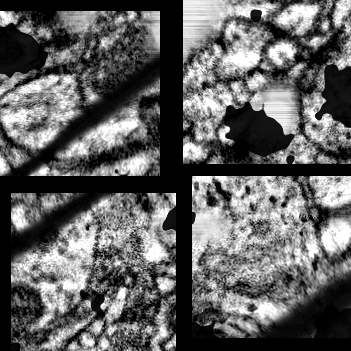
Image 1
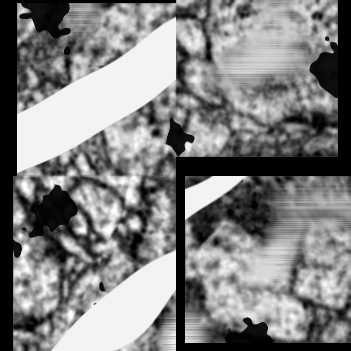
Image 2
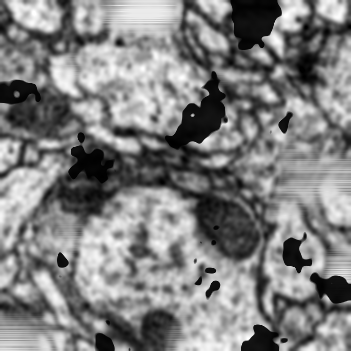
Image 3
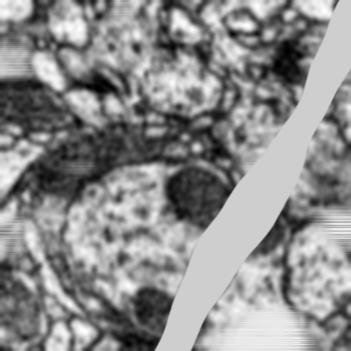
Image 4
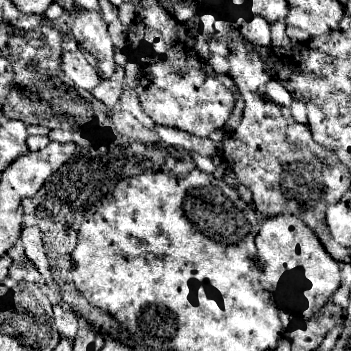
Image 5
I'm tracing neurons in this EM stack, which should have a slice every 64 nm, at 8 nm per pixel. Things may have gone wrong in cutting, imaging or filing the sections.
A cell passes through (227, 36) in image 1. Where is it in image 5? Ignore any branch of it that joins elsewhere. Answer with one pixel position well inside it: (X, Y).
(267, 1)

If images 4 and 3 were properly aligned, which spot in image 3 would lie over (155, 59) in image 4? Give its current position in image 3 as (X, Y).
(171, 66)

